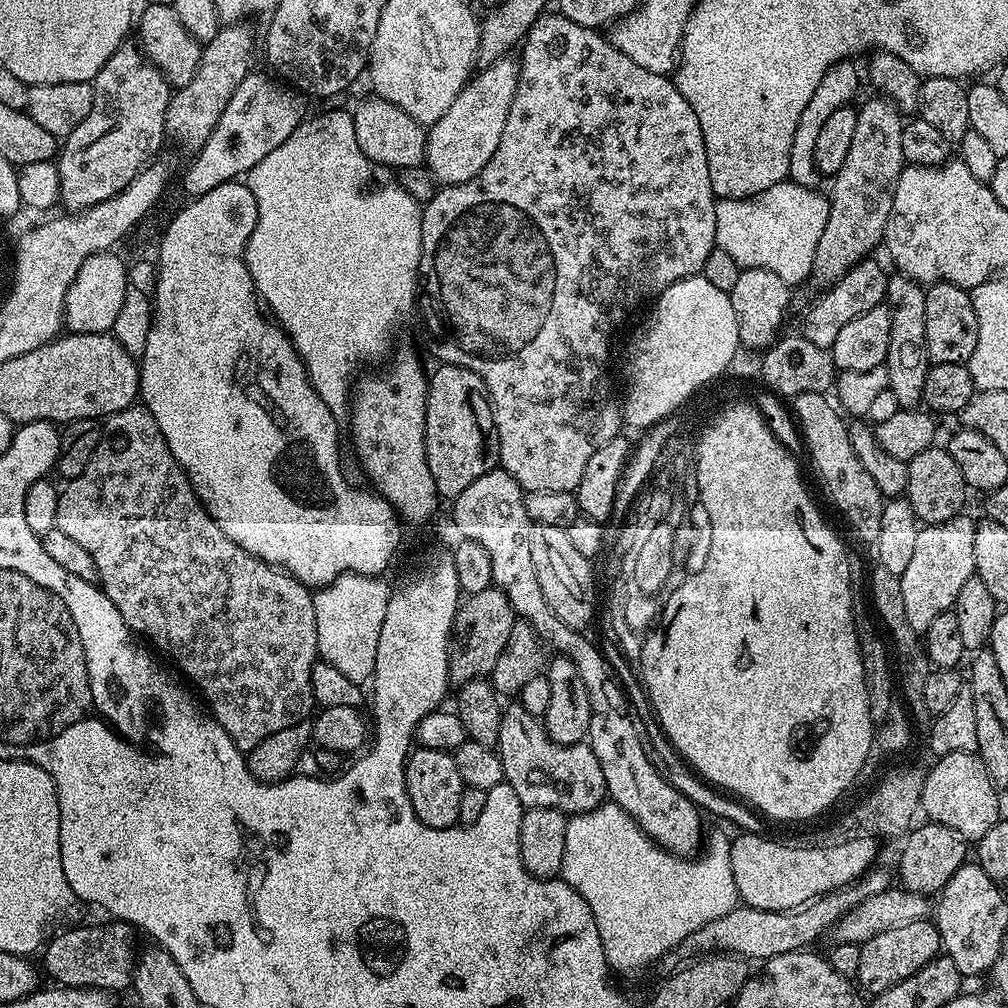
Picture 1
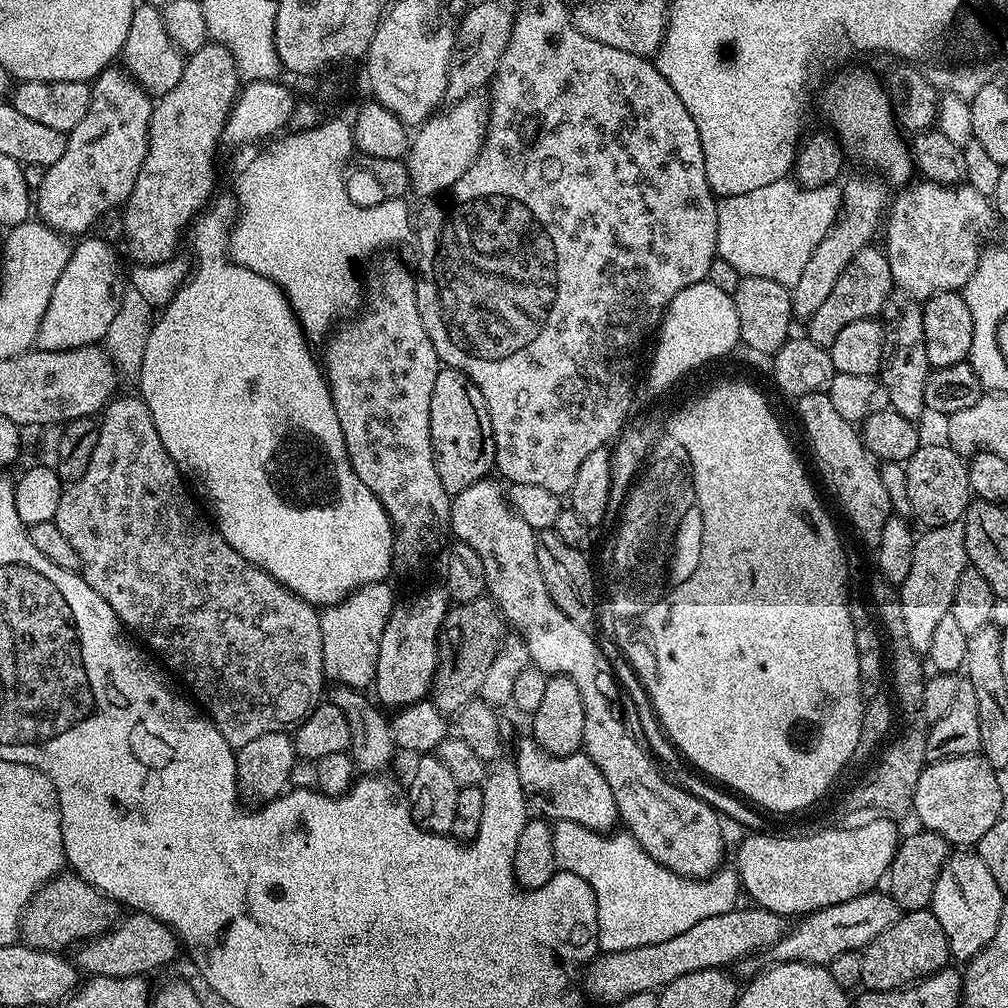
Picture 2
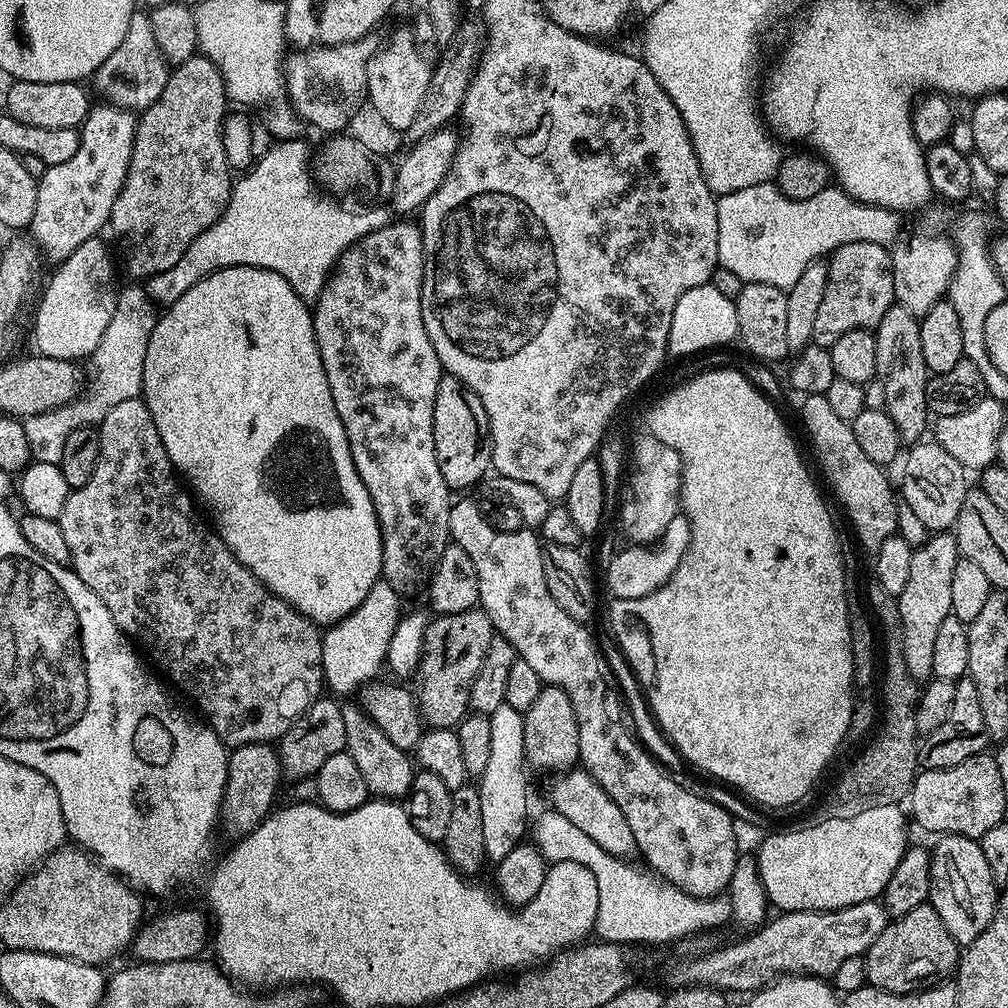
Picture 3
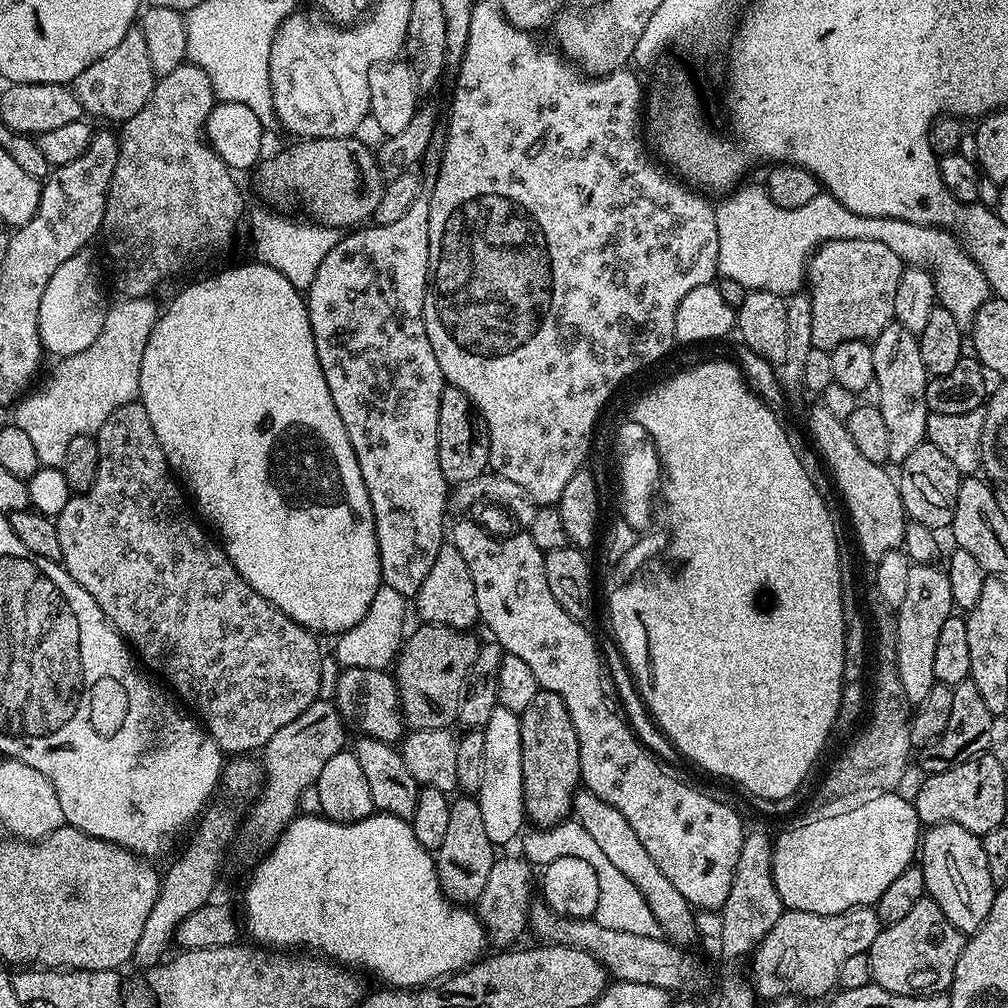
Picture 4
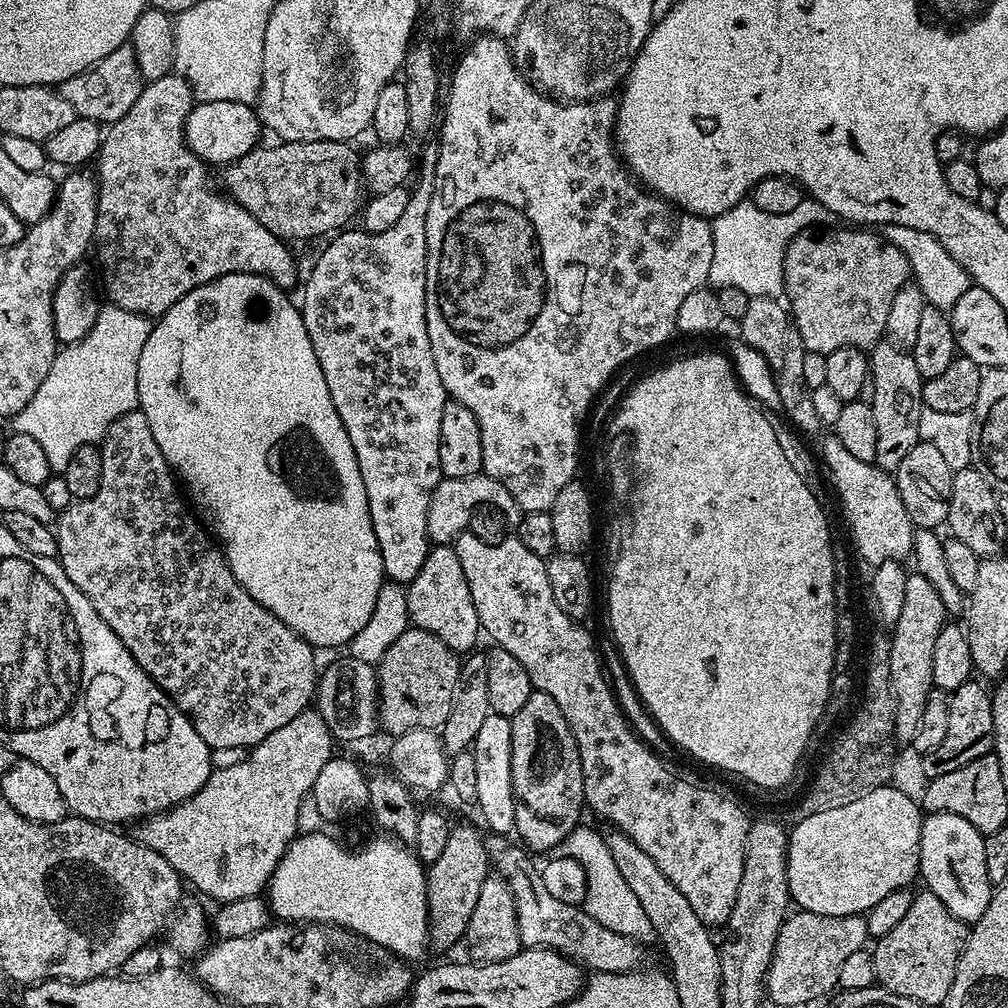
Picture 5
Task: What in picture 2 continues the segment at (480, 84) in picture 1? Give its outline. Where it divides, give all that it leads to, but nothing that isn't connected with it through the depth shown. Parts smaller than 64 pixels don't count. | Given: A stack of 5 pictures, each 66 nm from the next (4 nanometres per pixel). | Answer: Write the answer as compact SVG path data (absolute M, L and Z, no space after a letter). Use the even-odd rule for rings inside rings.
M473 94L464 100L449 103L443 110L428 117L415 129L406 155L408 183L413 193L424 198L436 198L448 191L466 174L466 170L476 160L488 127L490 107L483 95Z

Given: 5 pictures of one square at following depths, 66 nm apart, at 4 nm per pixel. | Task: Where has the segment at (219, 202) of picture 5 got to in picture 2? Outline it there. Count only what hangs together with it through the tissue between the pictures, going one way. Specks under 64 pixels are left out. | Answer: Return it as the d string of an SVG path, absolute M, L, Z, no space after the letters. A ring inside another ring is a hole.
M209 42L185 59L184 73L182 78L178 78L178 86L153 103L146 158L142 162L142 170L138 170L138 182L134 182L130 198L122 206L124 236L133 248L136 264L161 264L164 260L173 259L180 244L180 231L184 227L185 231L209 207L217 191L216 147L222 144L224 127L241 87L240 71L230 50L225 44Z

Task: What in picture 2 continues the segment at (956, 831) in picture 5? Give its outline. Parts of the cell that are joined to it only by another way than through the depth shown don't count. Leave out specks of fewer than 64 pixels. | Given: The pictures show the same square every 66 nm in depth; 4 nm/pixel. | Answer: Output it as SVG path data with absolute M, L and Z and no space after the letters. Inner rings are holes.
M953 851L942 866L942 874L938 874L930 905L930 911L942 922L942 930L946 930L949 953L961 962L974 959L994 938L1004 907L1005 893L994 882L990 870L986 870L986 862L975 851Z

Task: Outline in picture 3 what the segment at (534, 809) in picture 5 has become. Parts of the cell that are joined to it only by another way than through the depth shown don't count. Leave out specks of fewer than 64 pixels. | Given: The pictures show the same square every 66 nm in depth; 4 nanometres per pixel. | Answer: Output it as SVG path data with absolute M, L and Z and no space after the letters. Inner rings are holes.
M553 684L541 687L538 699L530 710L523 712L524 718L524 758L529 769L541 768L551 774L563 774L577 767L578 718L574 718L574 706L566 694Z

